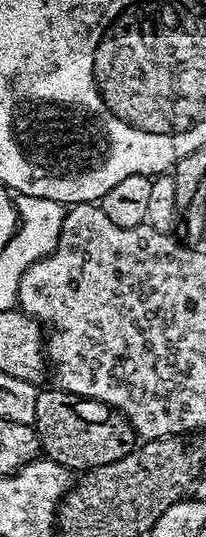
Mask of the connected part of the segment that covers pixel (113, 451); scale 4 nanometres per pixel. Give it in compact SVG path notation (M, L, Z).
M57 388L49 389L39 389L36 396L33 427L39 435L51 438L48 446L54 451L49 451L48 456L56 464L66 467L71 472L85 472L97 466L112 464L112 460L120 460L134 450L134 429L120 411L91 398L81 398Z

